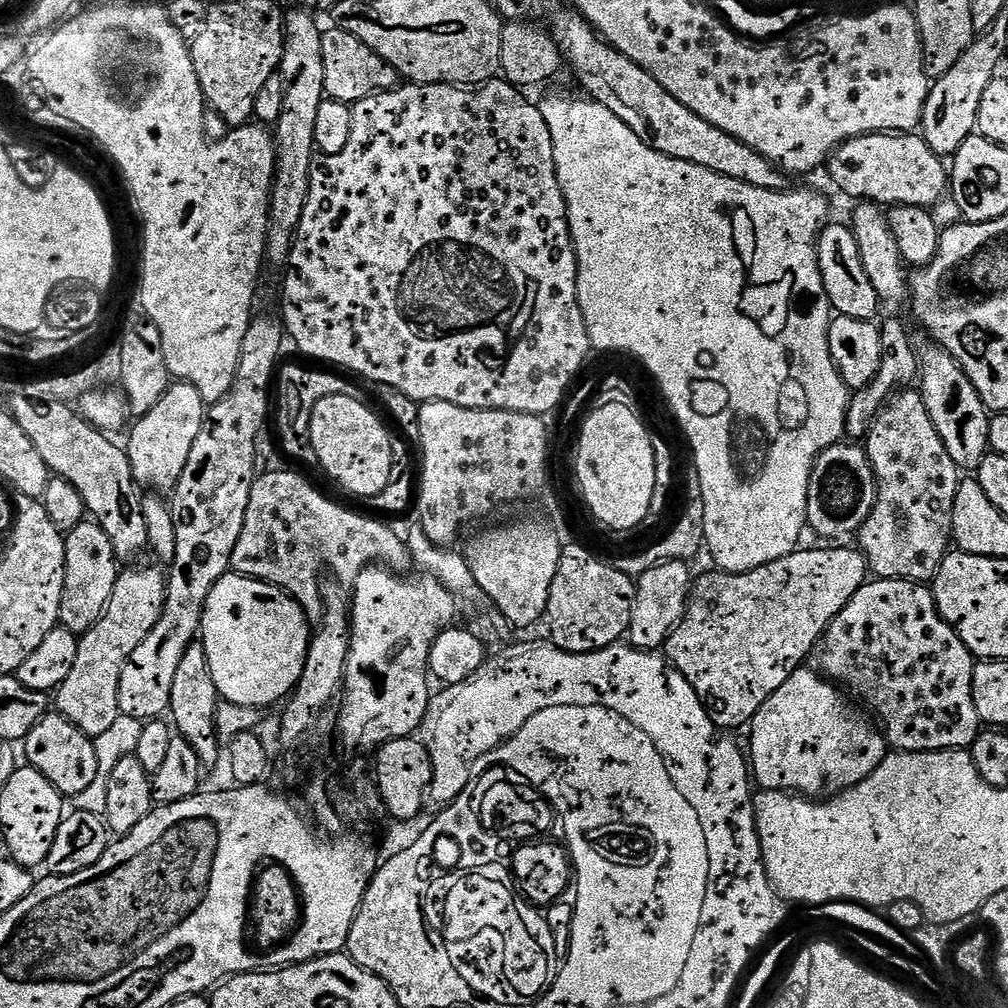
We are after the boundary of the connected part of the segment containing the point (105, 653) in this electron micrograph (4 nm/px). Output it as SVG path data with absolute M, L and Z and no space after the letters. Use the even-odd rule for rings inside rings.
M140 566L125 567L117 575L114 594L110 594L110 602L102 618L80 636L74 670L70 670L66 682L62 682L62 686L54 693L55 711L74 722L82 734L93 738L118 722L118 682L122 678L122 666L126 666L130 654L138 650L142 638L154 630L158 618L164 612L164 601L168 598L166 576L159 567L136 567Z

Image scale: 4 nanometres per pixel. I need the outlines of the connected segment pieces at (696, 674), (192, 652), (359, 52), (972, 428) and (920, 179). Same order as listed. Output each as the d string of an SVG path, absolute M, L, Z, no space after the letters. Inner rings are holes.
M824 546L828 548L812 548L809 552L797 550L791 552L788 556L778 558L774 562L770 562L766 566L758 566L752 572L722 572L719 570L711 570L705 576L697 575L692 585L692 592L688 596L688 609L682 618L682 622L672 631L670 638L664 643L662 652L669 664L673 668L677 668L682 674L682 678L686 678L686 682L690 682L690 686L694 686L694 690L704 701L704 708L708 711L708 717L715 722L717 729L732 730L728 728L740 728L751 722L758 714L758 710L766 701L774 694L774 690L778 690L778 686L782 686L782 682L786 682L786 678L790 674L794 674L794 670L798 670L807 660L808 655L813 655L814 649L819 645L825 630L832 624L832 620L837 616L843 608L850 602L850 598L854 598L854 594L869 579L868 559L864 557L864 553L852 548L840 548L844 546Z
M193 642L186 654L182 654L182 663L174 674L174 686L170 689L170 717L175 731L186 742L190 742L190 746L194 746L205 769L214 767L216 759L222 756L222 741L216 734L216 708L221 702L210 674L210 662L206 658L203 643Z
M329 28L322 38L322 70L326 70L324 95L327 99L351 106L362 98L373 96L375 92L390 92L401 83L402 77L396 68L370 50L366 42L354 38L354 34L341 28Z
M933 346L925 352L921 351L918 356L918 391L926 402L926 411L930 414L930 422L934 422L934 430L938 430L938 438L942 438L946 446L946 454L954 458L961 470L979 468L990 452L990 413L978 390L974 390L974 382L970 382L964 367L945 348Z
M875 132L840 145L828 158L826 172L856 202L881 206L918 206L931 209L943 201L950 188L950 172L945 161L919 134Z

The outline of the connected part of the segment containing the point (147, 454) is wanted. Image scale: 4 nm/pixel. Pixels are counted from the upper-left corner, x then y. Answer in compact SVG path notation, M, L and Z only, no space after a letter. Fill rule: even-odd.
M183 382L169 383L166 394L162 394L158 406L150 410L150 414L139 417L131 425L132 437L126 443L126 451L130 458L130 466L134 470L134 478L141 489L151 490L156 494L168 494L173 491L182 478L182 470L186 470L186 458L190 458L190 446L204 425L206 405L202 394L192 384Z

